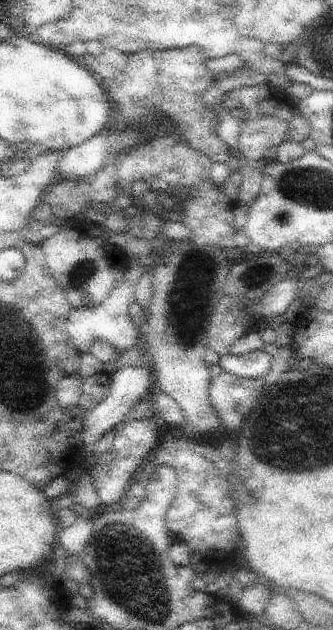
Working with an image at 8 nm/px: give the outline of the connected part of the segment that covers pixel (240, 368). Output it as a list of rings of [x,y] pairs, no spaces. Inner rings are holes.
[[[250,352],[244,356],[236,356],[236,354],[226,354],[218,360],[218,366],[222,368],[222,372],[240,376],[240,378],[262,378],[270,372],[270,360],[272,356],[268,352]]]

